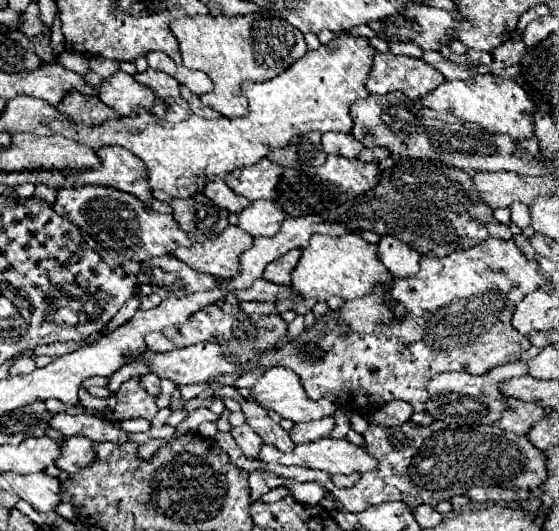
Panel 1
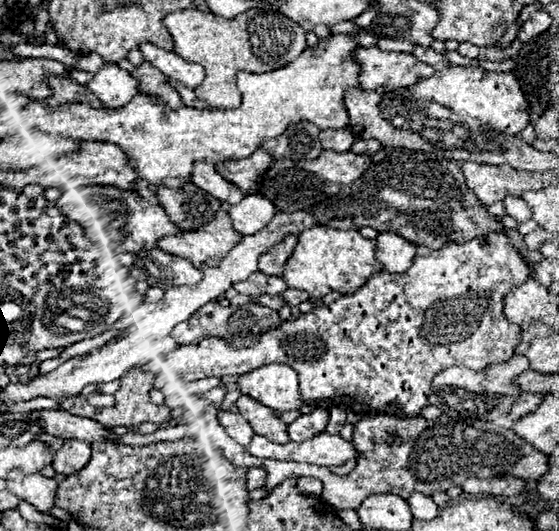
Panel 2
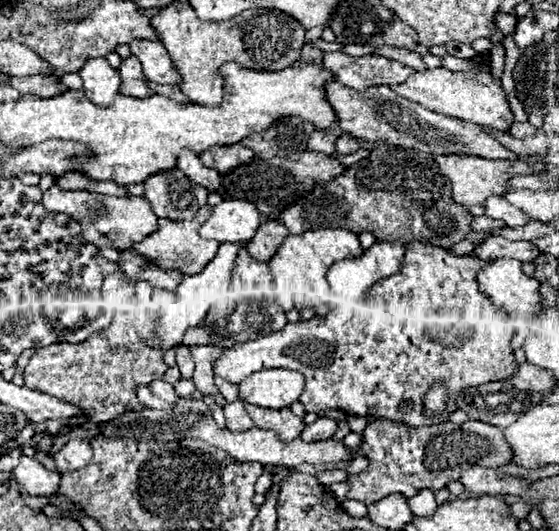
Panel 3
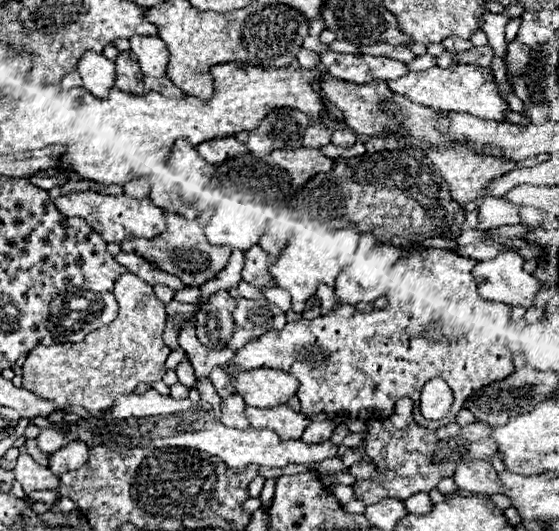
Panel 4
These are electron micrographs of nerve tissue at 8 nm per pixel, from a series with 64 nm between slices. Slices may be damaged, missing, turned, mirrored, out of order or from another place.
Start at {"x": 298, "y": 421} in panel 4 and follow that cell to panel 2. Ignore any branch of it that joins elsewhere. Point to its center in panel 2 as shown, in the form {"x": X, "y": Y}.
{"x": 263, "y": 420}

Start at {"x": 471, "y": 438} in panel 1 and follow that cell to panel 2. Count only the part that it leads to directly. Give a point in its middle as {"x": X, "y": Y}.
{"x": 397, "y": 456}

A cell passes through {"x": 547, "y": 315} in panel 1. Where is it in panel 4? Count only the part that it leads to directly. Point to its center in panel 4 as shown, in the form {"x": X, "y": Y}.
{"x": 502, "y": 279}

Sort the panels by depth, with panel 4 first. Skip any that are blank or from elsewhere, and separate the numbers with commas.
4, 3, 2, 1

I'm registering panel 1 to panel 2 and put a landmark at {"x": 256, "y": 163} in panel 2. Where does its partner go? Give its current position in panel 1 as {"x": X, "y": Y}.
{"x": 258, "y": 167}

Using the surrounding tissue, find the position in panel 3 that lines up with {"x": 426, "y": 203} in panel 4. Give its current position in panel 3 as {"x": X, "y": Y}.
{"x": 424, "y": 206}

